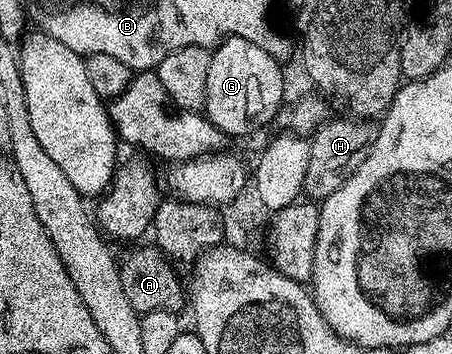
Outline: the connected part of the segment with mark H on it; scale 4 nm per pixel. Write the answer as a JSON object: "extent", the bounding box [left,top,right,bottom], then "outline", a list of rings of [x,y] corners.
{"extent":[303,116,377,200],"outline":[[[351,116],[344,117],[332,117],[310,135],[309,168],[305,168],[303,185],[303,194],[308,199],[322,200],[337,192],[337,188],[341,188],[341,184],[345,184],[350,174],[365,160],[372,144],[375,143],[377,130],[370,121],[356,120]]]}

